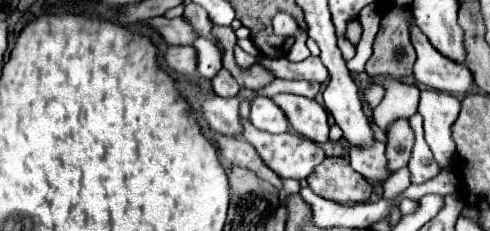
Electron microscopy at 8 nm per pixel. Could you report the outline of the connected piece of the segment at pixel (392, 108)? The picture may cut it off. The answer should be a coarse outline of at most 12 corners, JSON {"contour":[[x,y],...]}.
{"contour":[[389,75],[371,81],[385,87],[373,121],[385,129],[393,119],[417,113],[417,85]]}

